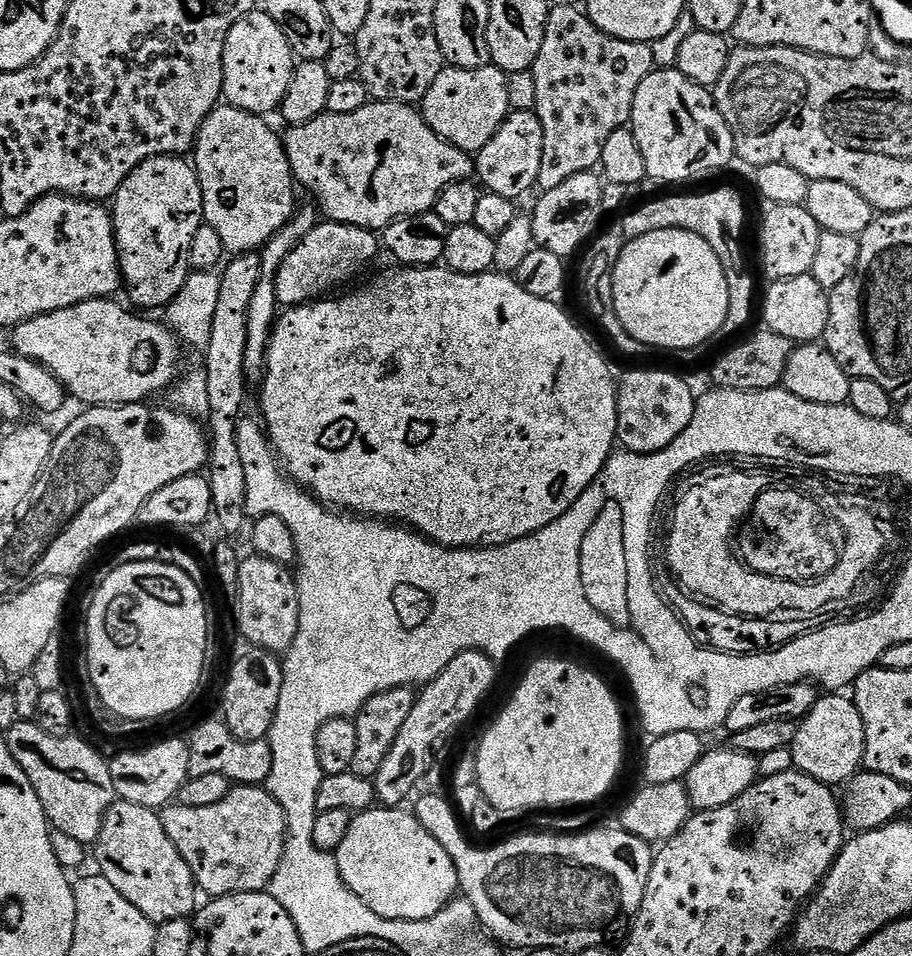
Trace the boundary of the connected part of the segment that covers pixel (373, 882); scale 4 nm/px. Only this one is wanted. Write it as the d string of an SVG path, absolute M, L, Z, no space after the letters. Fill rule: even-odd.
M373 806L367 812L357 812L346 830L346 839L334 853L338 862L340 877L346 882L374 914L391 920L421 920L438 914L451 900L457 899L460 879L454 862L431 834L417 822L411 811L404 812L403 807Z

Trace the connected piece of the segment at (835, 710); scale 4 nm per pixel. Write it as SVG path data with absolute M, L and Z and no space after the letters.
M824 694L820 701L796 724L796 737L792 743L792 766L795 771L805 772L810 778L829 786L844 786L861 771L866 750L866 730L862 726L862 714L858 714L855 703L844 694Z

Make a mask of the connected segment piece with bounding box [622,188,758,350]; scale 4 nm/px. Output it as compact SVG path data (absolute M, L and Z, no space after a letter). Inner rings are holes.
M712 188L709 192L656 196L653 200L630 209L624 216L622 227L625 241L654 234L654 230L686 230L710 242L710 250L714 250L714 254L718 254L718 262L722 262L722 270L726 274L726 286L730 294L730 310L726 314L726 322L722 322L722 330L718 330L718 334L710 342L711 347L716 347L716 350L723 349L724 340L732 342L741 335L739 332L747 326L748 319L752 316L752 303L755 300L757 303L758 292L756 296L756 280L748 273L748 264L744 261L744 248L740 245L740 239L744 236L744 200L734 189Z

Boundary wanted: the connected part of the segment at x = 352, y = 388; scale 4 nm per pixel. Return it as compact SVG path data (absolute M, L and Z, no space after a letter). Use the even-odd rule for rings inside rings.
M403 266L395 269L397 272L384 272L373 284L352 292L349 296L340 296L337 300L332 298L316 299L312 303L303 304L300 307L289 307L277 319L275 328L272 329L272 341L268 347L268 365L264 371L264 379L259 385L260 408L264 411L264 420L268 423L268 436L272 439L271 447L274 449L281 465L286 469L287 475L295 480L301 488L313 493L317 500L325 506L331 506L336 510L347 510L352 514L359 514L364 518L383 518L388 522L399 522L404 526L411 526L421 536L428 537L435 544L441 544L444 548L496 548L499 544L509 544L518 538L526 538L562 518L574 502L585 492L598 478L598 474L604 469L604 463L612 455L617 447L616 423L616 390L617 381L612 380L612 372L604 361L604 356L584 337L584 332L556 305L555 299L543 300L534 298L516 280L515 275L498 271L483 272L482 274L458 274L452 272L447 266L433 266L430 268L406 268Z

